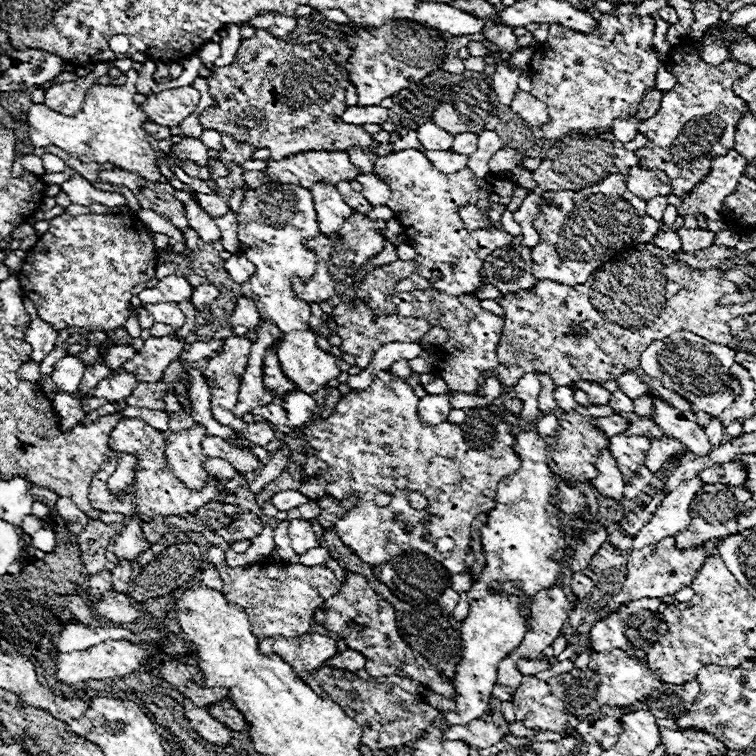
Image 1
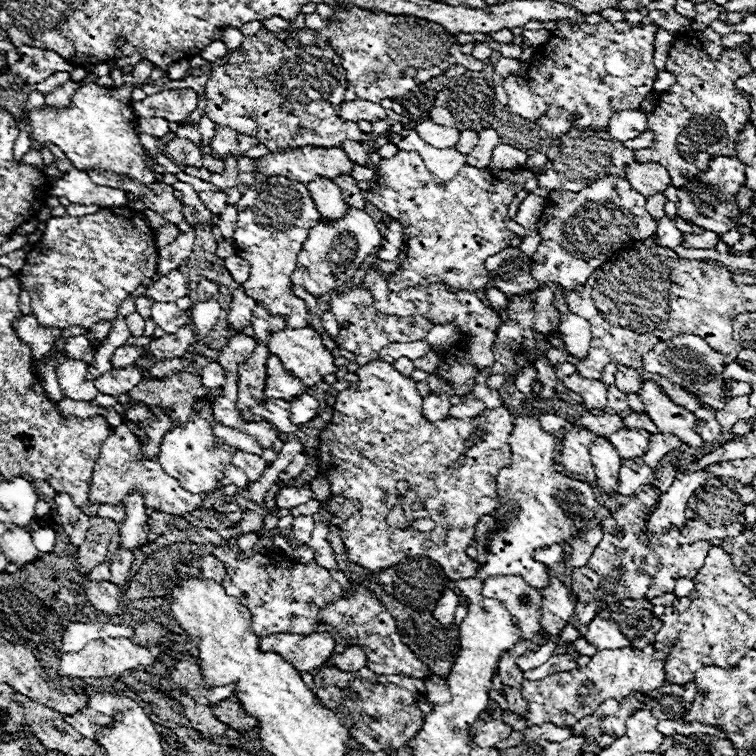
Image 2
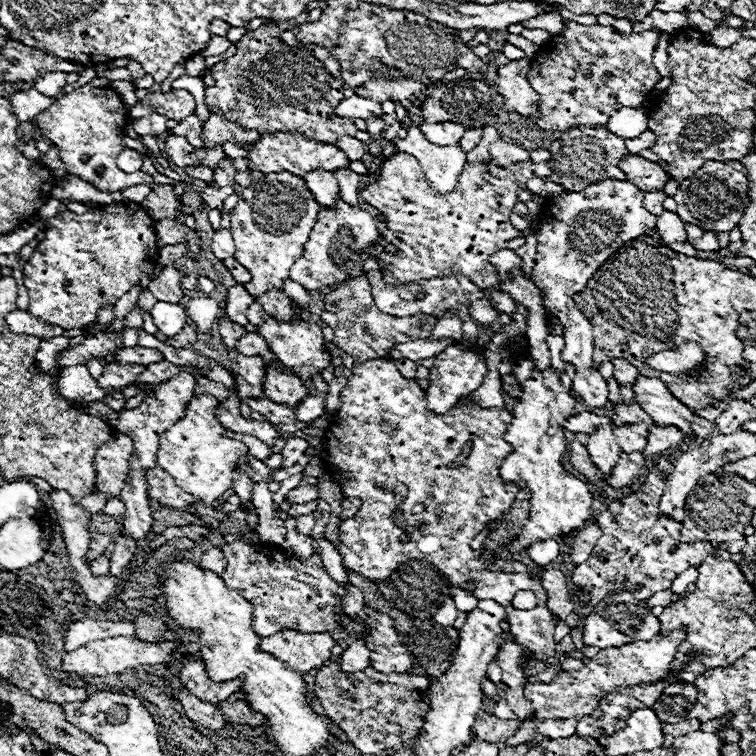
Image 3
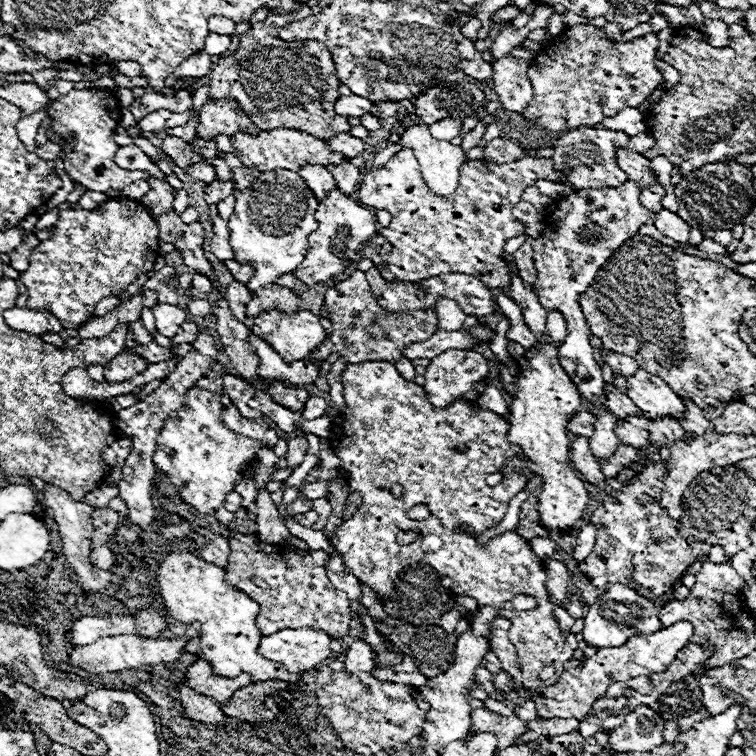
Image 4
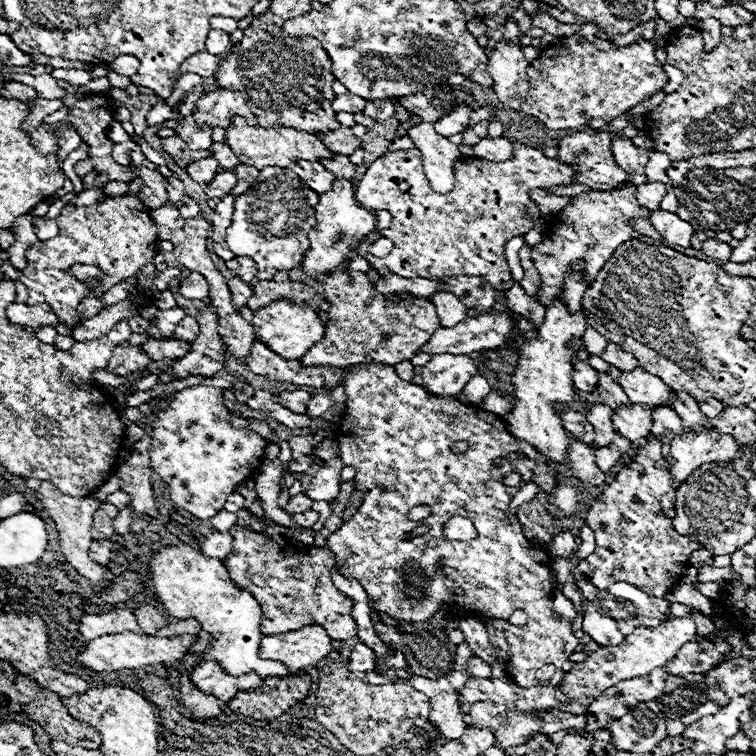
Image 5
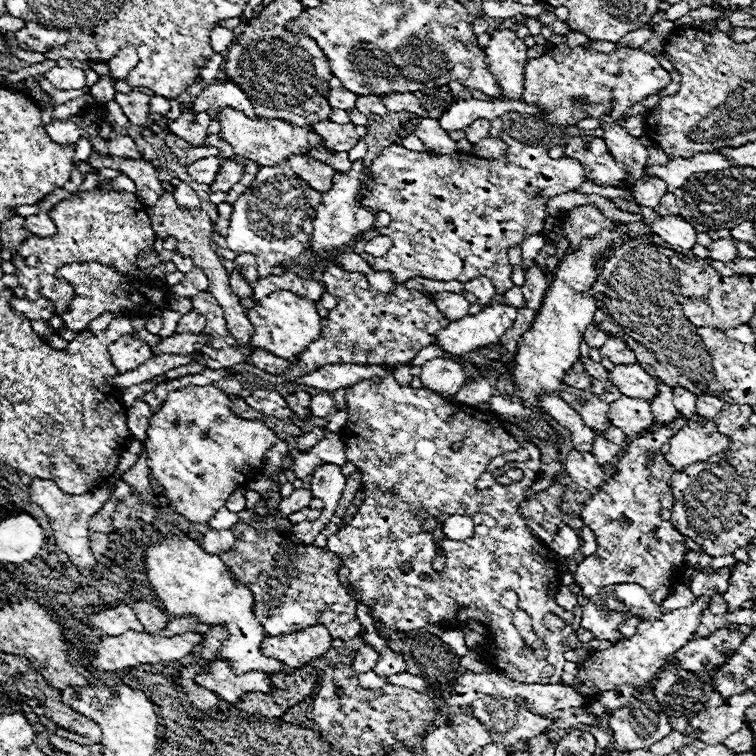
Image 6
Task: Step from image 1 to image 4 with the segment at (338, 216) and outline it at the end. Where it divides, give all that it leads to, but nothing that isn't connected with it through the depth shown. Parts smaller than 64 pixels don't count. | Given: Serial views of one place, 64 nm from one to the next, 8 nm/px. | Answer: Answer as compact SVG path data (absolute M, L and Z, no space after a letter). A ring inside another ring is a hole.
M302 166L298 174L304 178L306 186L314 192L318 200L322 200L332 188L336 188L336 180L326 170L326 166Z

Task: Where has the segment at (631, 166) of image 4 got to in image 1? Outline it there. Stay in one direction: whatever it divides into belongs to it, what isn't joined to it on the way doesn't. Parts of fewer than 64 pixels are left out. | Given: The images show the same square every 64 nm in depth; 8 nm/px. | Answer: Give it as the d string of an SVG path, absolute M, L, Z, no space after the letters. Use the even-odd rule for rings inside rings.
M634 166L632 170L628 170L626 184L628 184L628 190L642 200L668 196L672 192L668 176L662 170L644 170L640 166Z

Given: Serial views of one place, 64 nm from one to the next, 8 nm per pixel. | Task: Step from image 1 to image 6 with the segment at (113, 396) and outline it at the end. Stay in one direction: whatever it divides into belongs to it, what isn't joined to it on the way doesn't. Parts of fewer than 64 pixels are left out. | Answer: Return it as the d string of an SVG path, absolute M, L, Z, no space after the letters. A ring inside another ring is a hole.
M126 334L122 336L120 340L116 340L112 346L110 346L110 362L112 366L118 370L118 372L128 372L128 370L134 370L138 368L140 364L144 364L148 358L152 358L152 350L150 346L140 340L140 338L134 338L134 334Z

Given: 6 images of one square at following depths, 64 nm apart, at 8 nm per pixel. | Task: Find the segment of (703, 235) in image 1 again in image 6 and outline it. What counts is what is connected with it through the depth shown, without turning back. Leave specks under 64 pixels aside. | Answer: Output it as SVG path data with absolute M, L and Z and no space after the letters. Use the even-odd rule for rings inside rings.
M720 238L720 240L712 240L708 252L712 260L736 260L738 258L736 246L738 242L734 238Z

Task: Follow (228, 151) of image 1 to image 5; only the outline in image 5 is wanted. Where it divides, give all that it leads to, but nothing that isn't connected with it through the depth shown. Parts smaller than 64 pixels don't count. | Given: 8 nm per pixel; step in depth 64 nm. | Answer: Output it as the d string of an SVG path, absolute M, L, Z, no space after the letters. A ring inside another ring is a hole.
M210 90L194 104L194 120L200 126L226 128L236 114L244 116L248 122L256 122L244 96L236 90Z

